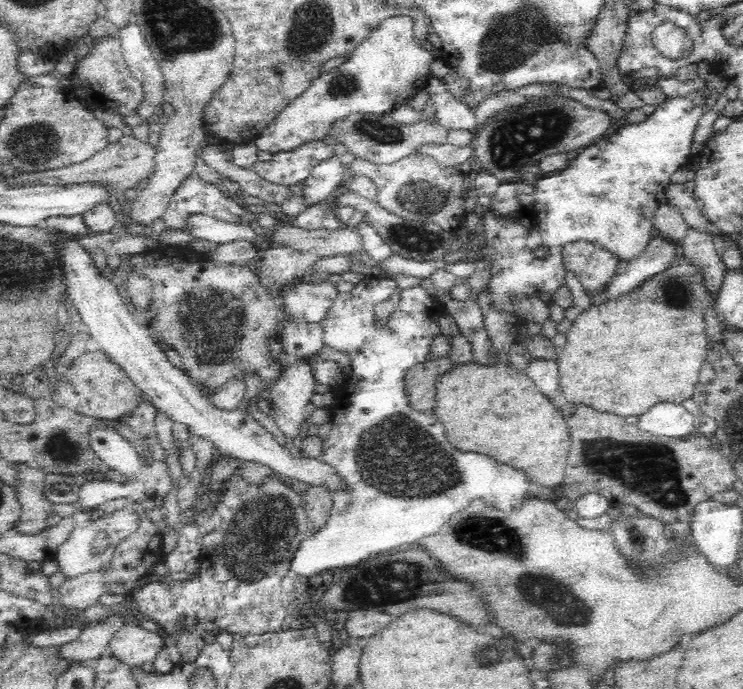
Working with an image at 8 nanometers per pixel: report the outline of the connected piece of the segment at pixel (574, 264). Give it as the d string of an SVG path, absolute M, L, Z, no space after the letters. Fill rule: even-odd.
M592 241L570 242L560 250L565 268L576 274L588 296L609 281L619 261L614 252Z

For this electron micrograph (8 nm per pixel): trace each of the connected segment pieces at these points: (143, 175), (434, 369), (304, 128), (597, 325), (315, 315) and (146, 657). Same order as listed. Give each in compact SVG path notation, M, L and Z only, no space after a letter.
M133 135L123 136L115 144L108 144L104 151L96 153L90 160L85 160L64 168L50 170L40 170L18 174L12 177L1 177L4 182L11 186L34 186L34 184L44 184L45 186L67 186L70 184L92 184L111 188L114 195L121 199L124 192L131 189L140 189L148 176L152 175L155 168L154 146L137 140Z
M451 354L436 356L432 360L415 364L406 372L408 399L412 407L425 413L433 412L437 404L436 384L438 376L450 372L456 362L452 362Z
M392 16L390 18L382 20L380 22L378 28L360 46L356 47L356 50L352 52L347 57L347 60L342 63L340 66L332 68L329 71L324 71L322 74L313 80L310 83L310 86L306 89L306 92L303 92L296 98L287 108L280 112L279 116L274 120L274 122L270 123L269 126L256 138L253 140L255 144L258 146L260 151L270 152L272 155L275 155L279 152L292 151L293 149L299 148L301 145L313 142L314 140L322 140L326 138L326 136L330 135L333 132L333 127L336 127L341 121L344 121L348 116L352 114L386 114L390 113L392 110L396 110L398 106L405 104L409 99L412 99L413 96L425 88L426 81L431 77L431 64L433 61L432 54L428 53L429 51L422 47L422 43L417 41L413 37L413 20L412 17L409 16Z
M679 255L676 264L672 261L666 271L651 276L630 294L610 302L591 304L582 310L565 334L568 340L564 348L557 354L558 390L564 400L572 404L586 404L592 410L623 417L642 416L656 402L682 403L693 395L699 381L698 372L706 363L708 338L704 312L713 305L697 268Z
M326 279L318 284L293 284L282 295L286 313L296 321L318 324L324 320L340 293L338 285Z
M128 624L119 631L116 631L114 638L110 640L109 652L110 656L116 656L119 660L124 663L134 666L142 666L143 664L151 663L153 664L157 658L158 653L165 649L165 641L163 632L158 630L156 632L150 632L146 628L142 628L139 624Z

